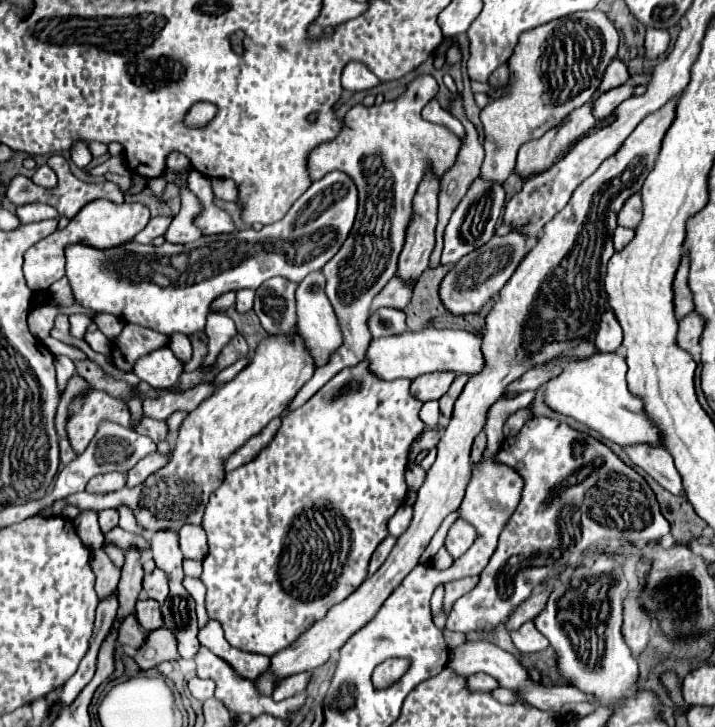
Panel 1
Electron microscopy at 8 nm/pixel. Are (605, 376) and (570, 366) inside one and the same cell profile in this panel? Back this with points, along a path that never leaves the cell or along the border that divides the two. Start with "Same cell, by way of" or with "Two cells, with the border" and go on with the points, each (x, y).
Same cell, by way of (588, 375)

